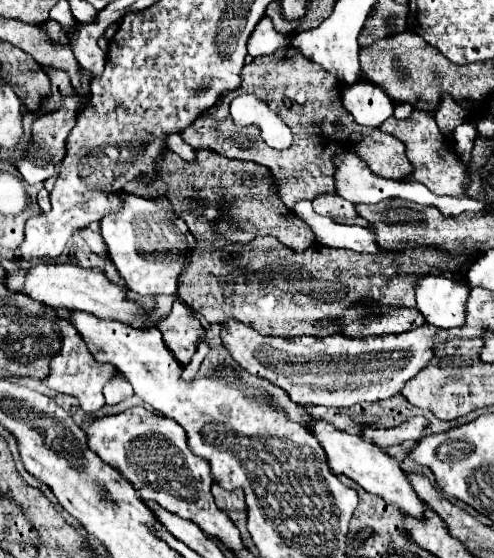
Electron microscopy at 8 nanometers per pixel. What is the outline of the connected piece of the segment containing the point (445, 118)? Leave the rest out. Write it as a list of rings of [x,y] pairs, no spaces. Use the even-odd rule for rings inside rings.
[[[441,95],[441,107],[435,111],[435,121],[441,129],[441,133],[445,133],[445,137],[451,137],[451,129],[455,125],[459,125],[461,121],[465,121],[465,111],[453,101],[451,95]]]

